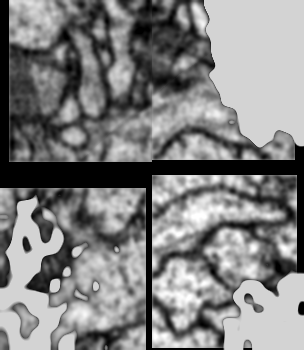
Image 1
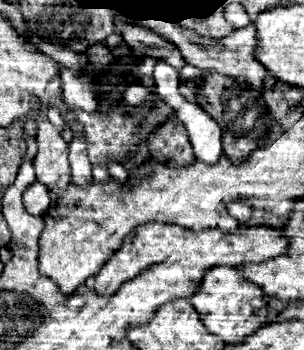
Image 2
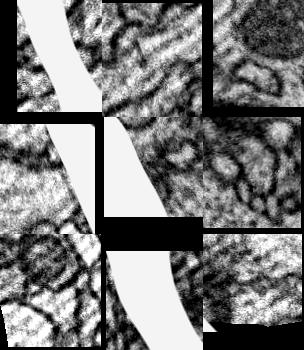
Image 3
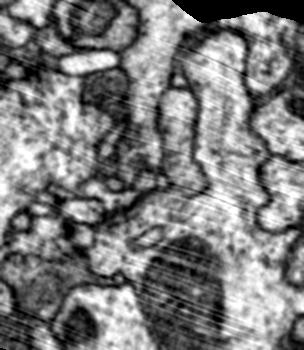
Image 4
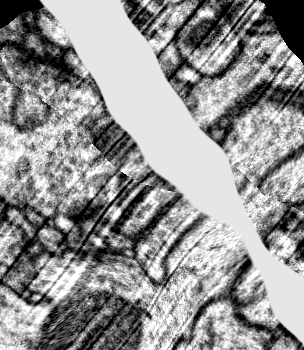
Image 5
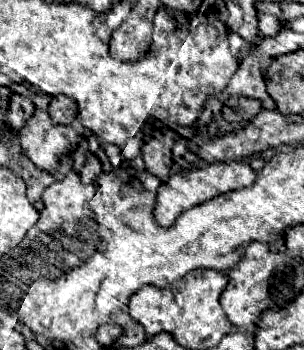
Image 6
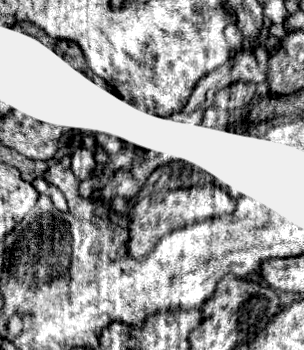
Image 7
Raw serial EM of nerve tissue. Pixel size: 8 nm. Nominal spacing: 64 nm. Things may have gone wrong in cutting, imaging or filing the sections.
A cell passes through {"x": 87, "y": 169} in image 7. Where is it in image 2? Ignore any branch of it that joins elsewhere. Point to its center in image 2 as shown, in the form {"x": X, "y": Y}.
{"x": 52, "y": 165}

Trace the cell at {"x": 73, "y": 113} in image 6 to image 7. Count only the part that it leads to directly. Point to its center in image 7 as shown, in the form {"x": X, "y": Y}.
{"x": 69, "y": 55}

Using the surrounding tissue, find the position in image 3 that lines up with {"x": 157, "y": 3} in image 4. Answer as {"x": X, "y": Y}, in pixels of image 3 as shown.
{"x": 0, "y": 218}

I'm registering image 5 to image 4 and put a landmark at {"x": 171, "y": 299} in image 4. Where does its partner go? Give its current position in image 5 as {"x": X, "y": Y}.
{"x": 87, "y": 338}

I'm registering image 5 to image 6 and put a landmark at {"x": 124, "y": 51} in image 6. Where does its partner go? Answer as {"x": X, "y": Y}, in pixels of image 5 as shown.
{"x": 29, "y": 120}

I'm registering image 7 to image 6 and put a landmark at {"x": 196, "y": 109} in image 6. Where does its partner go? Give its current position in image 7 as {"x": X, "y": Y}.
{"x": 188, "y": 100}

